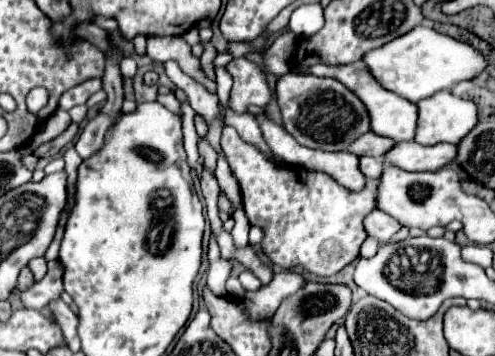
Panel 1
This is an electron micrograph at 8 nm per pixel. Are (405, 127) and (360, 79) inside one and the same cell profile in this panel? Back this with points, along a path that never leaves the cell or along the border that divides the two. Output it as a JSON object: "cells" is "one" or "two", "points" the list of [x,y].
{"cells":"one","points":[[378,110]]}

